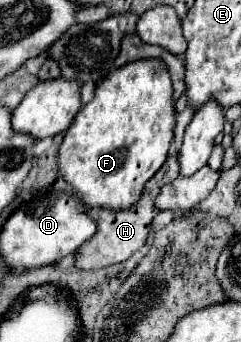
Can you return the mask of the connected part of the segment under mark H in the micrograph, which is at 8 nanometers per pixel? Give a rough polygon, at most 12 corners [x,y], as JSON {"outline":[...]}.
{"outline":[[170,155],[128,211],[88,209],[98,229],[74,265],[102,269],[144,247],[154,199],[178,177]]}

